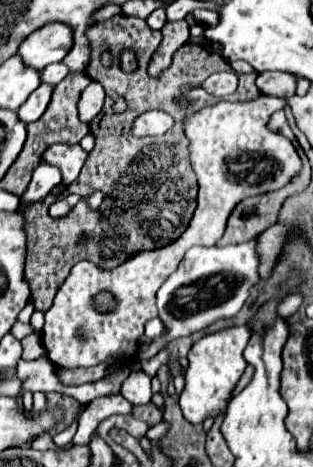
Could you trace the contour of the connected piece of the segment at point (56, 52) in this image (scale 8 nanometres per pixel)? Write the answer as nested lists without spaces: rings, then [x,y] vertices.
[[[48,23],[42,29],[28,35],[28,39],[24,39],[24,43],[18,49],[18,55],[24,59],[24,63],[28,63],[28,67],[42,71],[50,63],[62,61],[70,47],[70,27],[64,23]]]

